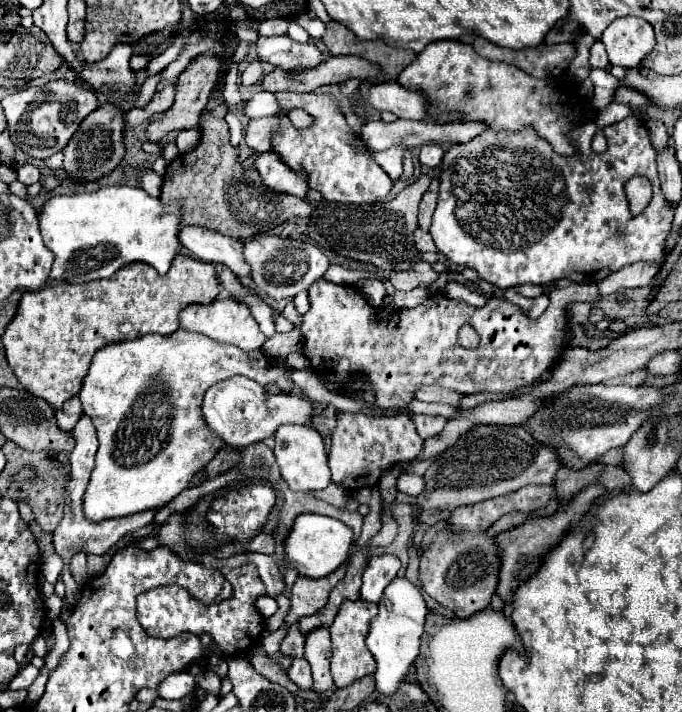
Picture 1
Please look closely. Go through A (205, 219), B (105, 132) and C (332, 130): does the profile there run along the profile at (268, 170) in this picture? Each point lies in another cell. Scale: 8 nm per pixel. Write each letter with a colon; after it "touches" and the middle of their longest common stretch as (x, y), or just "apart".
A: touches (273, 190)
B: apart
C: touches (291, 169)

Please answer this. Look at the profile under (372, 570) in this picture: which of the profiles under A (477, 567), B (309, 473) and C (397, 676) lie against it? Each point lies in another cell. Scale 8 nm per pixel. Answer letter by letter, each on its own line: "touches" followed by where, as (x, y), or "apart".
A: apart
B: apart
C: touches (385, 588)

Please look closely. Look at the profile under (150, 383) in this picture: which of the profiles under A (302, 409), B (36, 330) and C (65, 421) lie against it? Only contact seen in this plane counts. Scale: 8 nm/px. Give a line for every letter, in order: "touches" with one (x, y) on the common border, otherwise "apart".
A: touches (208, 389)
B: touches (121, 341)
C: touches (81, 403)

